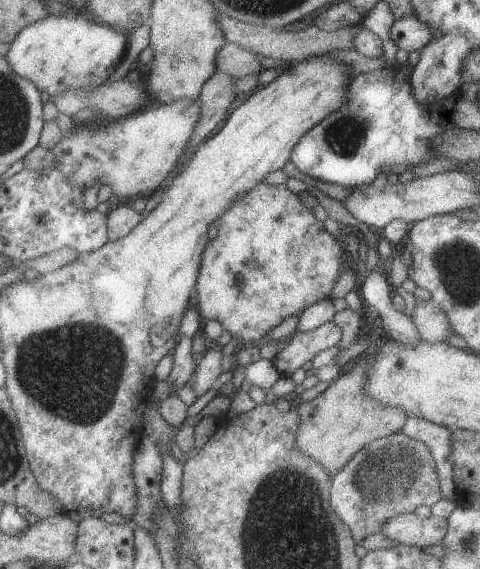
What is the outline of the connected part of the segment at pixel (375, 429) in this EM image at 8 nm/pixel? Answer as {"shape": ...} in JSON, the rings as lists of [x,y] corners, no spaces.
{"shape":[[[360,357],[331,381],[331,385],[321,391],[319,396],[309,402],[295,401],[295,409],[299,416],[299,423],[293,446],[305,456],[311,458],[317,466],[321,466],[331,476],[341,470],[351,458],[367,444],[401,430],[408,416],[403,410],[381,406],[379,402],[371,400],[363,394],[365,378],[363,374],[367,368],[367,358]]]}

